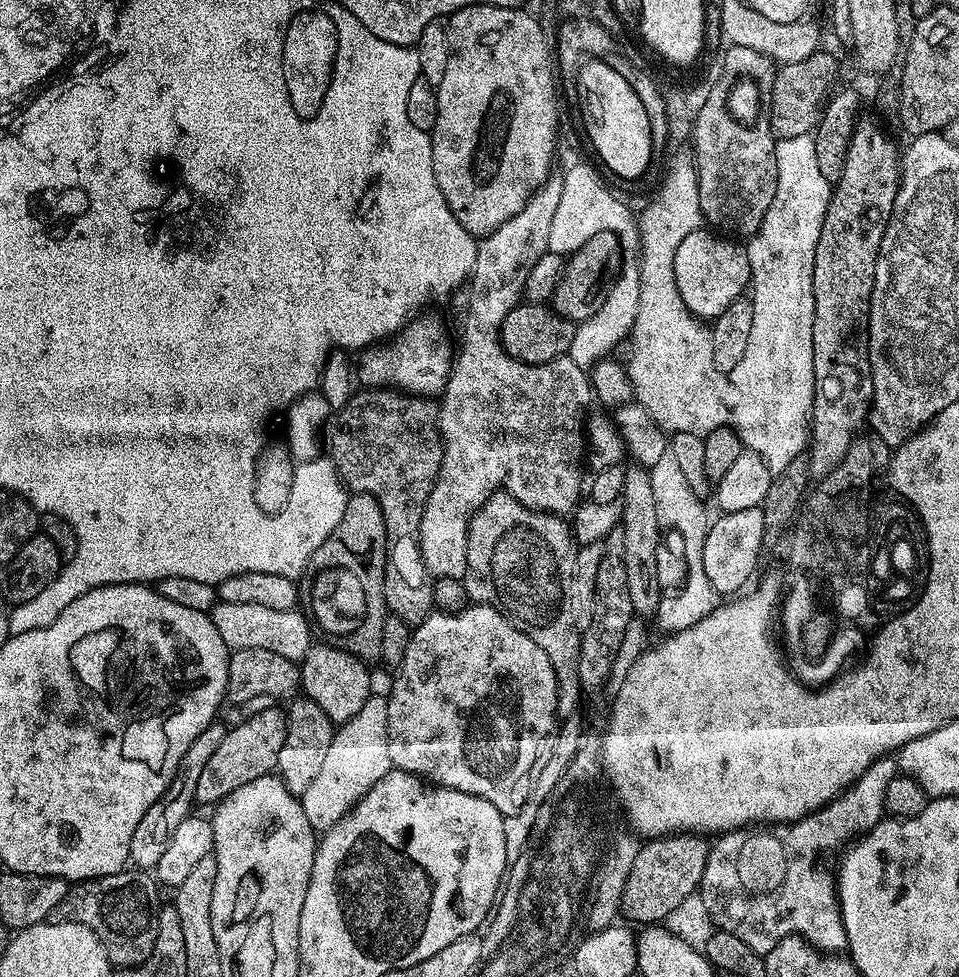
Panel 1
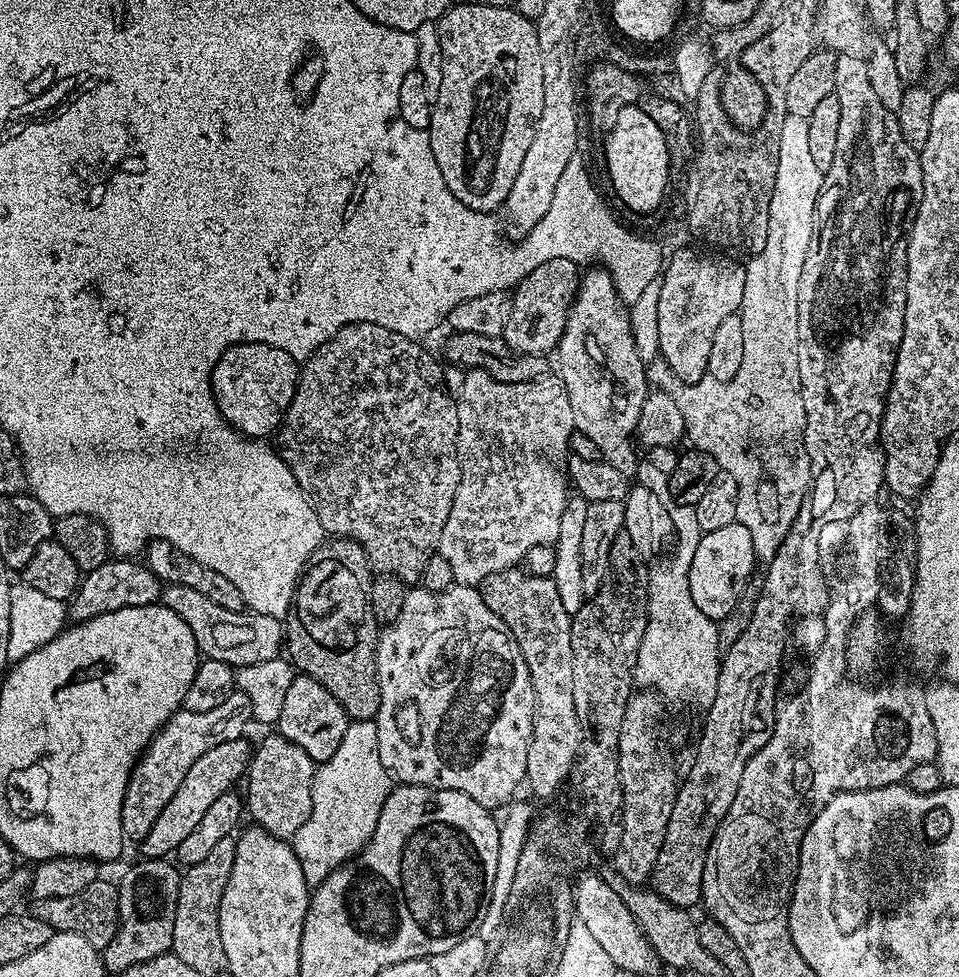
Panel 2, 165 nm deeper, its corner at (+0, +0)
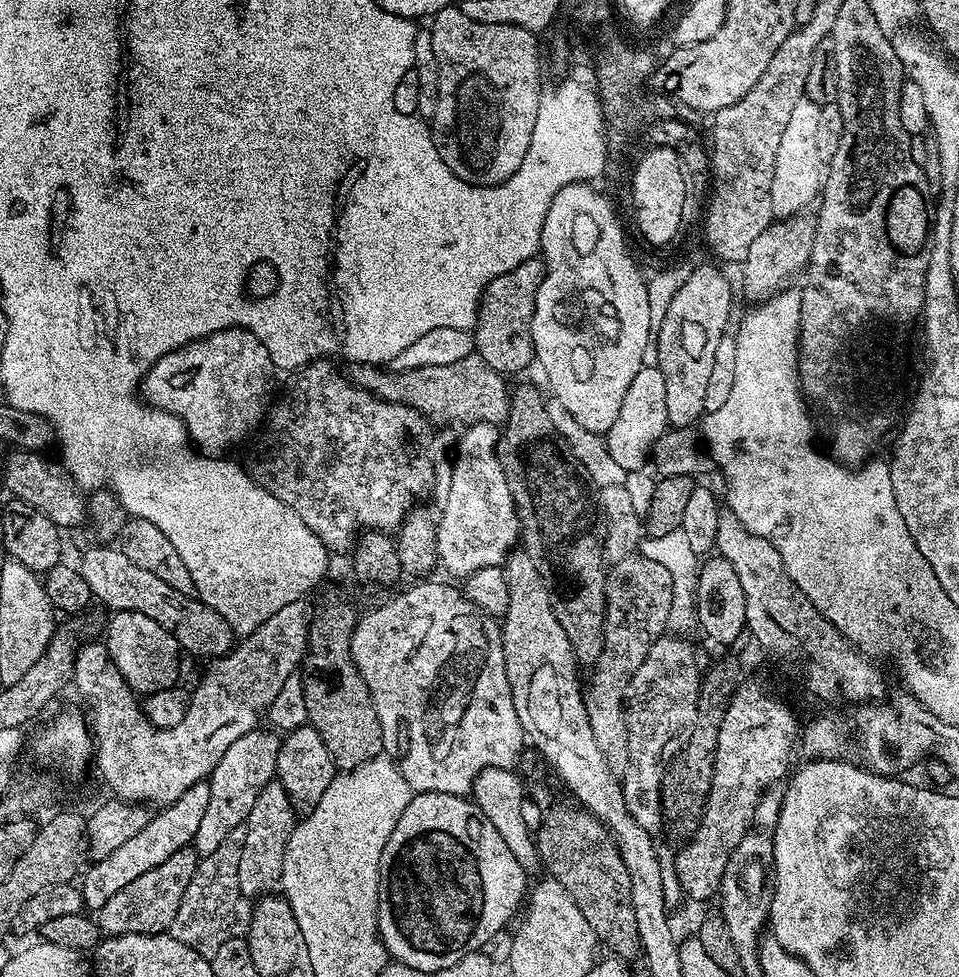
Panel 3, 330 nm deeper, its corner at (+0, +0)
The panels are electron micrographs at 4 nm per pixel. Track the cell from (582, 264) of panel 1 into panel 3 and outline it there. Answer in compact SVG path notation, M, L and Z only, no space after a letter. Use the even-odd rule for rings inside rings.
M543 259L522 260L506 274L494 278L480 296L480 308L474 317L474 352L496 372L520 372L528 363L533 363L536 351L532 341L532 319L543 277Z

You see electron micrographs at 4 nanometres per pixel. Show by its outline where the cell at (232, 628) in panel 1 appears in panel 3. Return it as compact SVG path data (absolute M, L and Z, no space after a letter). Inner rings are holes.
M96 546L88 548L84 557L78 561L82 578L86 578L86 586L90 586L93 597L101 600L113 613L137 612L146 614L146 618L154 618L162 630L170 630L185 653L192 656L208 656L215 658L224 656L234 647L232 627L210 606L206 606L195 595L187 596L174 586L166 586L162 578L141 570L126 558L116 546Z

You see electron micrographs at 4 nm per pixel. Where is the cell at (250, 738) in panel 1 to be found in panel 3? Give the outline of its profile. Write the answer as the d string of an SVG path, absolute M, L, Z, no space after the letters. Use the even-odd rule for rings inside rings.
M207 783L195 784L190 790L186 790L186 794L182 794L182 798L178 798L175 804L163 805L153 815L152 820L146 822L146 826L142 830L138 830L138 834L134 838L122 842L122 846L118 846L118 850L114 850L110 854L106 854L104 860L95 861L92 867L96 868L89 870L88 877L85 878L84 884L82 883L87 907L98 910L104 905L104 901L114 898L114 894L118 894L118 890L122 890L122 886L126 886L126 882L134 882L134 878L146 874L146 870L160 865L161 862L166 862L166 858L170 858L170 854L191 845L192 836L198 834L198 822L206 811L207 801Z

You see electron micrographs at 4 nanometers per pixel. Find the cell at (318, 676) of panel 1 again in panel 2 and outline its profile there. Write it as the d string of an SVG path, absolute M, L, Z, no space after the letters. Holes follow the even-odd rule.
M296 674L283 699L282 712L278 723L279 735L284 736L294 746L300 746L317 765L334 758L334 750L342 746L342 734L346 734L350 717L322 682L303 674Z

